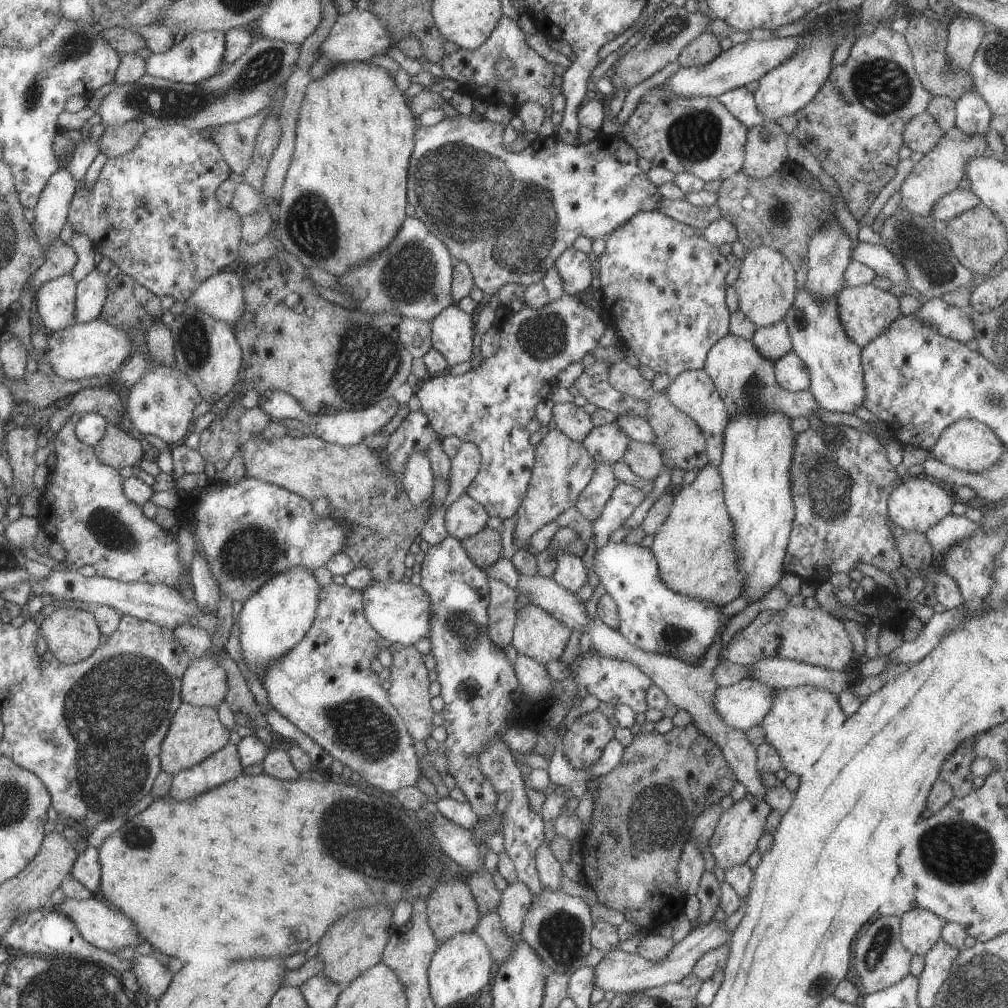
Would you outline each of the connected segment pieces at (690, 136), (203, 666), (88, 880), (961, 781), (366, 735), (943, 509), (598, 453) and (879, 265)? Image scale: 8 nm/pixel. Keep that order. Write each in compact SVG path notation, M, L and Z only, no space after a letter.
M658 86L647 90L640 98L624 123L621 136L638 156L649 162L651 167L662 166L675 174L691 173L705 183L721 182L742 169L748 128L719 102L718 97L677 96L666 91L665 87Z
M216 655L190 660L180 678L180 699L196 707L217 709L227 689L225 673L217 664Z
M88 845L76 856L70 875L88 891L100 895L100 862L97 849Z
M967 737L955 752L946 758L939 769L939 778L950 784L955 797L967 796L972 790L973 775L970 764L975 760L974 742L976 737Z
M331 583L320 588L317 614L311 628L292 649L264 666L260 682L269 706L283 718L339 760L342 766L357 772L369 786L392 793L414 785L420 771L413 750L415 741L409 736L397 709L389 702L388 692L380 685L382 680L369 667L377 652L389 645L390 642L379 636L366 619L362 591Z
M906 476L893 488L887 499L888 520L904 531L925 533L926 530L939 522L950 512L953 499L947 488L932 484L921 476Z
M615 422L593 427L581 444L596 463L612 465L621 460L628 440L628 436Z
M857 241L856 246L850 251L851 261L857 261L872 268L877 276L885 276L891 284L907 281L905 270L885 245Z

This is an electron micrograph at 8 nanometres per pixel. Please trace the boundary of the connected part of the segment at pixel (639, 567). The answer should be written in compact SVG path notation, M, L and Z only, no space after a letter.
M609 541L593 556L598 582L614 600L619 626L617 630L635 648L655 655L672 656L682 663L698 665L705 651L719 639L729 619L718 604L675 592L661 580L649 547Z

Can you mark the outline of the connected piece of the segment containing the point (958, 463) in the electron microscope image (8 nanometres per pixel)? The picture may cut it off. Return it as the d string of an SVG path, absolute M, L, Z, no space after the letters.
M959 419L951 422L939 433L930 454L947 466L976 473L991 468L1005 451L1007 449L985 424L973 419Z

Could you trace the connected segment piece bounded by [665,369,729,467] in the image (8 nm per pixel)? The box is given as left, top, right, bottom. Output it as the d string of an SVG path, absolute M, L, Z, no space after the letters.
M703 369L681 371L675 378L669 380L665 391L669 402L678 411L686 414L693 422L697 423L706 442L706 455L710 460L709 463L717 467L722 457L723 429L729 416L713 381Z

